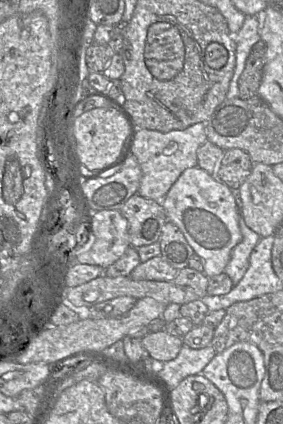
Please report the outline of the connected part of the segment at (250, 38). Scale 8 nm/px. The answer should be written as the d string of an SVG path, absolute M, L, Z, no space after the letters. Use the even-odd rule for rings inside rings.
M246 16L243 26L234 35L236 43L236 67L227 93L227 99L238 97L238 79L245 67L247 56L251 47L261 39L258 17Z

